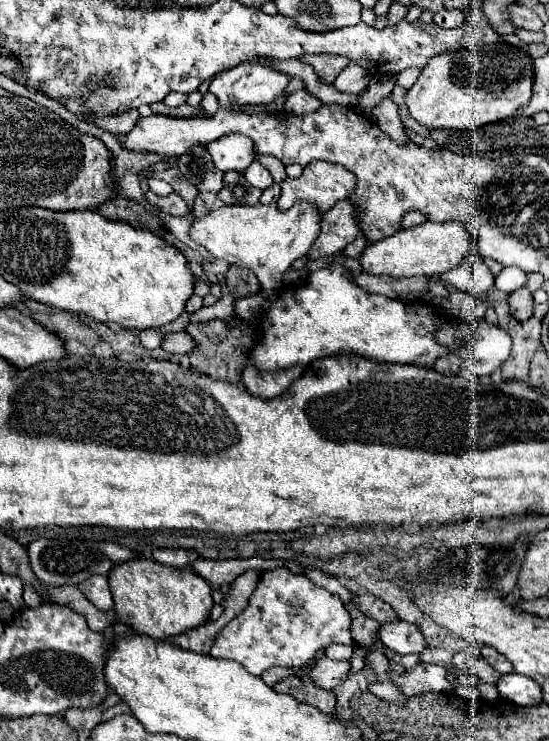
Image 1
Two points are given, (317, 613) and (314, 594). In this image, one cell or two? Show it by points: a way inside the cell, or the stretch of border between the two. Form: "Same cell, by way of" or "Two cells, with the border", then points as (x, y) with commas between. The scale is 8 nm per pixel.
Same cell, by way of (312, 604)

